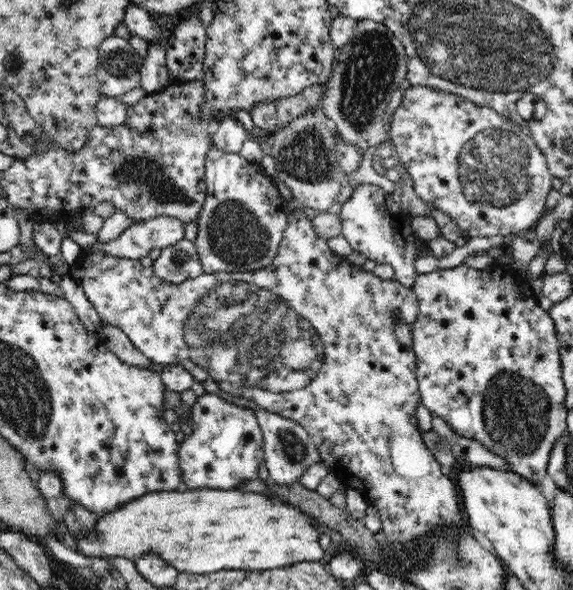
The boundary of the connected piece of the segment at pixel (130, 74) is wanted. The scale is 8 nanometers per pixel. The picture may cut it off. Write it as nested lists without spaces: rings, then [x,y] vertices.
[[[113,35],[100,44],[97,79],[101,94],[115,98],[140,86],[144,59],[125,38]]]

